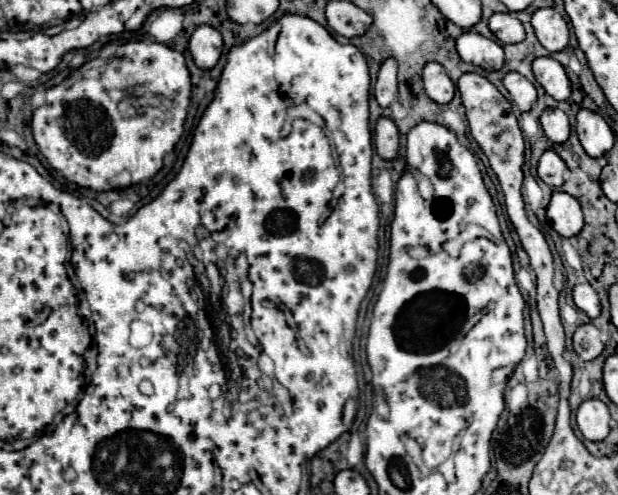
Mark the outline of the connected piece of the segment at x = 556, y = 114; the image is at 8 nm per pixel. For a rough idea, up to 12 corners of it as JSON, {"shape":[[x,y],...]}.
{"shape":[[545,109],[541,125],[553,143],[565,143],[571,133],[561,109]]}

